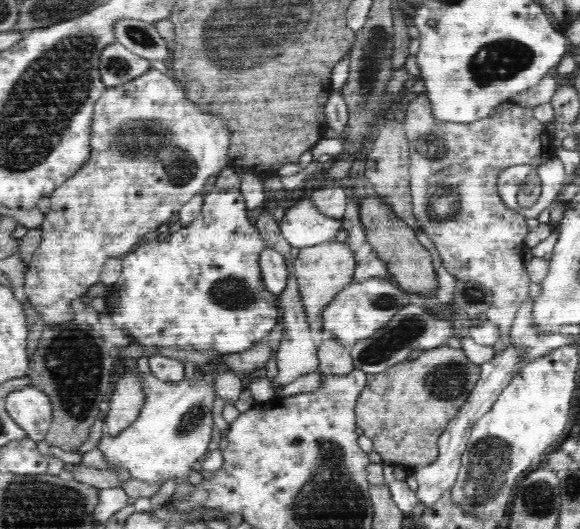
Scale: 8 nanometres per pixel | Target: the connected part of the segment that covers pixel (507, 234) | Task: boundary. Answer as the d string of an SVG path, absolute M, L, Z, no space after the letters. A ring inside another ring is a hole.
M419 94L410 101L403 124L410 145L408 173L415 220L434 243L439 265L443 265L457 280L479 282L493 292L493 303L484 311L482 318L497 325L505 336L519 308L528 299L528 287L532 281L527 274L523 256L527 250L525 238L531 230L526 219L507 207L500 196L493 197L493 191L497 191L497 177L509 167L539 167L555 157L557 149L554 147L554 138L545 124L535 119L532 108L520 106L514 101L501 102L487 119L455 123L435 119L427 94Z

